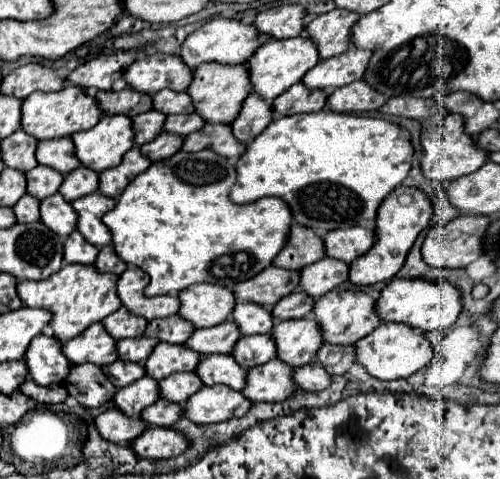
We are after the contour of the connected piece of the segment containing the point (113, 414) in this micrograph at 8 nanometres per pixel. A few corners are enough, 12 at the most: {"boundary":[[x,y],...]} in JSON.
{"boundary":[[109,408],[95,418],[105,440],[125,444],[147,430],[139,416]]}

